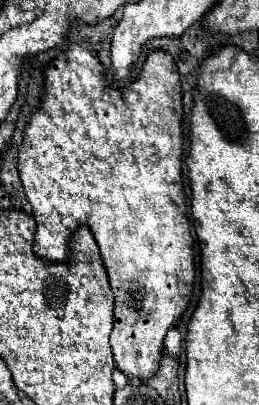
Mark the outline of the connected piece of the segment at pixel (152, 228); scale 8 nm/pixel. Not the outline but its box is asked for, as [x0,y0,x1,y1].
[19,44,195,380]

